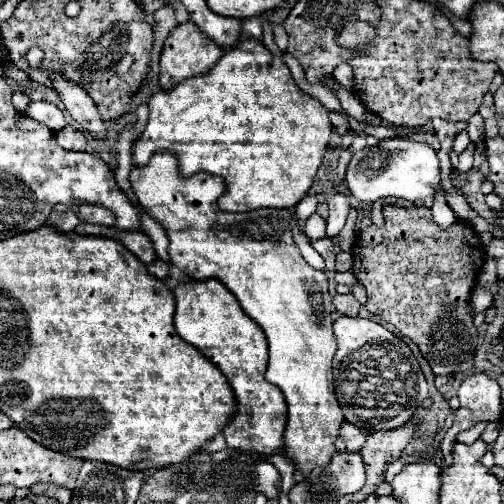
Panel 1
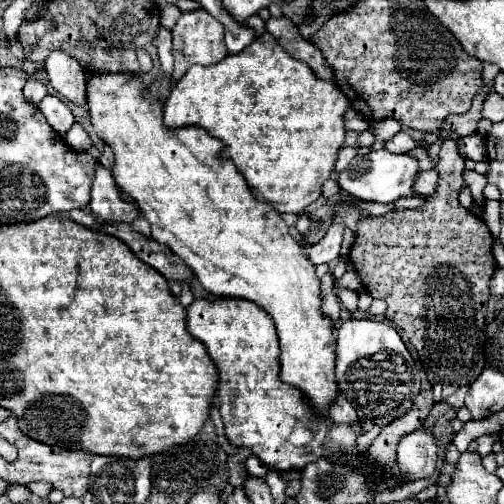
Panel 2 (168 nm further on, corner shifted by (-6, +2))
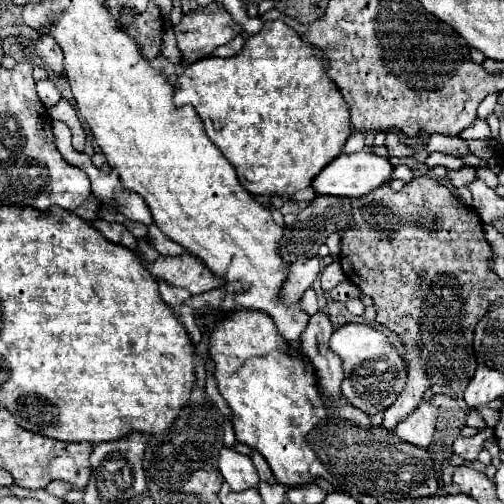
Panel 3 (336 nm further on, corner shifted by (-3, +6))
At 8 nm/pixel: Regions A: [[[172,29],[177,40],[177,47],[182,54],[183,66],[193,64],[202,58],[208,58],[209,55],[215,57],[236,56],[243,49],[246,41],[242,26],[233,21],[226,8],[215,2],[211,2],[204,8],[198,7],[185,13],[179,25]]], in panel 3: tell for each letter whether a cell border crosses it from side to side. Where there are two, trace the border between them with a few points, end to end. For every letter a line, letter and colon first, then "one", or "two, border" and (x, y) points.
A: two, border (243, 34), (235, 35), (227, 43), (218, 46), (212, 54)

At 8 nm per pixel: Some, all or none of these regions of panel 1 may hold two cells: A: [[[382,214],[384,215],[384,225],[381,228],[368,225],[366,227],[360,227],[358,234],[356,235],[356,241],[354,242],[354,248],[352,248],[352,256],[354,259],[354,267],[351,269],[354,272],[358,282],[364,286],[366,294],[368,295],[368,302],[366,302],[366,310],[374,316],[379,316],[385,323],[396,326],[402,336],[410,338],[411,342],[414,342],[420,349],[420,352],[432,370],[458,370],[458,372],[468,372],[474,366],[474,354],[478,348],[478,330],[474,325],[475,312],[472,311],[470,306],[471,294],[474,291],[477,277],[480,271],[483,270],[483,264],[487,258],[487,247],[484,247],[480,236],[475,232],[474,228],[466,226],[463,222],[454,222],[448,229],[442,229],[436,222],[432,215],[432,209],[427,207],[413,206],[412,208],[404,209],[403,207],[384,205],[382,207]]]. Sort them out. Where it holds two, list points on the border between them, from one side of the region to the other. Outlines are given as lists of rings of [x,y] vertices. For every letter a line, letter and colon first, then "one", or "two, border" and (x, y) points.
A: one

